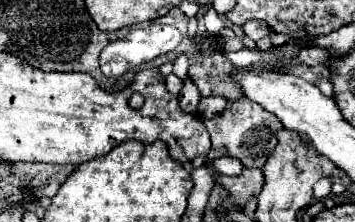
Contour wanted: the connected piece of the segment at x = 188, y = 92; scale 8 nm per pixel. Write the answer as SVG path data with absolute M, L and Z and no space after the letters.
M186 76L186 84L180 90L182 92L182 104L186 104L186 112L194 112L198 110L198 102L200 102L200 94L198 88L194 86L194 82L190 80L190 76Z

